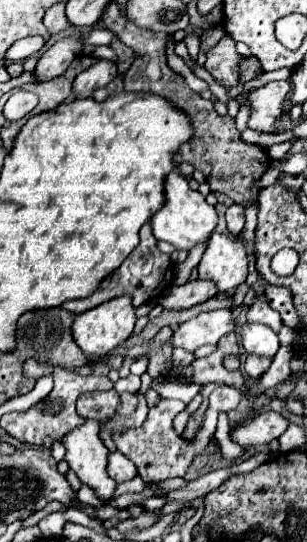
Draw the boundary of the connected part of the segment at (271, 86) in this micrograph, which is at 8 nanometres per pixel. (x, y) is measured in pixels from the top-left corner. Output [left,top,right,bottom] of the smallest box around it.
[237,80,291,134]

